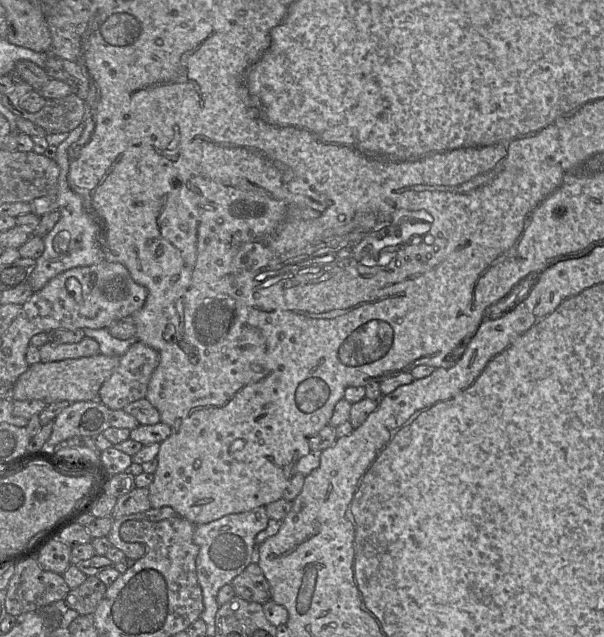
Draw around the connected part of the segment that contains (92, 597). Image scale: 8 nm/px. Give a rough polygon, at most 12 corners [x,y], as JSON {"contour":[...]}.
{"contour":[[87,576],[64,601],[91,615],[106,593],[97,576]]}

